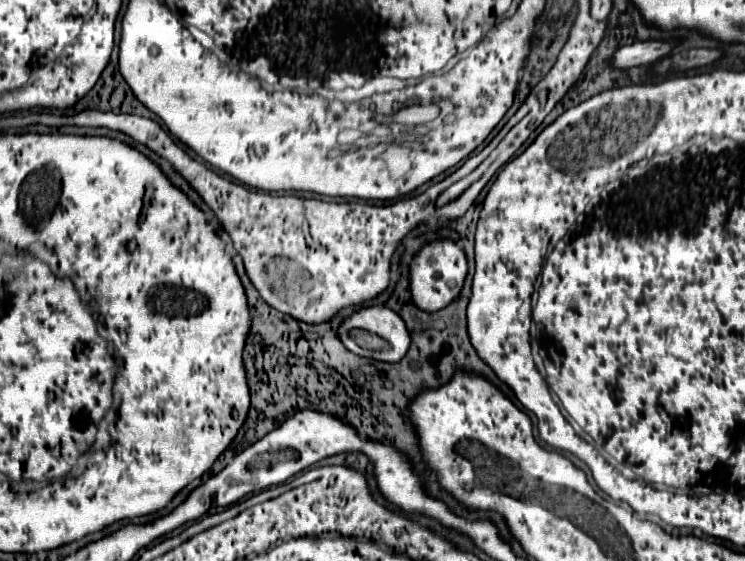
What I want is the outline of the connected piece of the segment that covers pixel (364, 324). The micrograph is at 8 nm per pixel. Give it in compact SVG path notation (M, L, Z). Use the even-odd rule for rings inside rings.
M370 306L370 308L364 308L364 310L352 314L340 326L338 336L350 352L376 360L376 362L390 362L390 364L400 362L412 344L412 338L410 338L410 332L408 332L404 320L388 306Z

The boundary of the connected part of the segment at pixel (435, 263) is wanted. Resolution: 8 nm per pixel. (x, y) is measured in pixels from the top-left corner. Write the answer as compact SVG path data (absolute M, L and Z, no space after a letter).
M442 240L424 246L414 258L410 274L410 290L414 302L420 306L420 310L442 310L444 306L448 306L448 302L452 302L460 294L466 272L468 272L466 256L456 242Z

